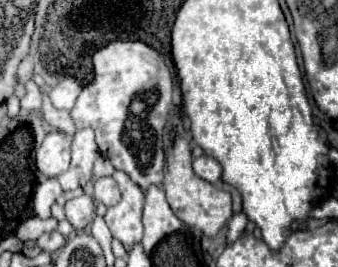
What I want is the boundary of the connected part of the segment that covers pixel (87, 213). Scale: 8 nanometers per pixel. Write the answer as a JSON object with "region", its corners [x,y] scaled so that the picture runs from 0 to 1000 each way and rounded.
{"region":[[[266,730],[219,738],[189,768],[189,790],[195,790],[195,820],[219,843],[219,858],[243,865],[278,813],[278,745]]]}

